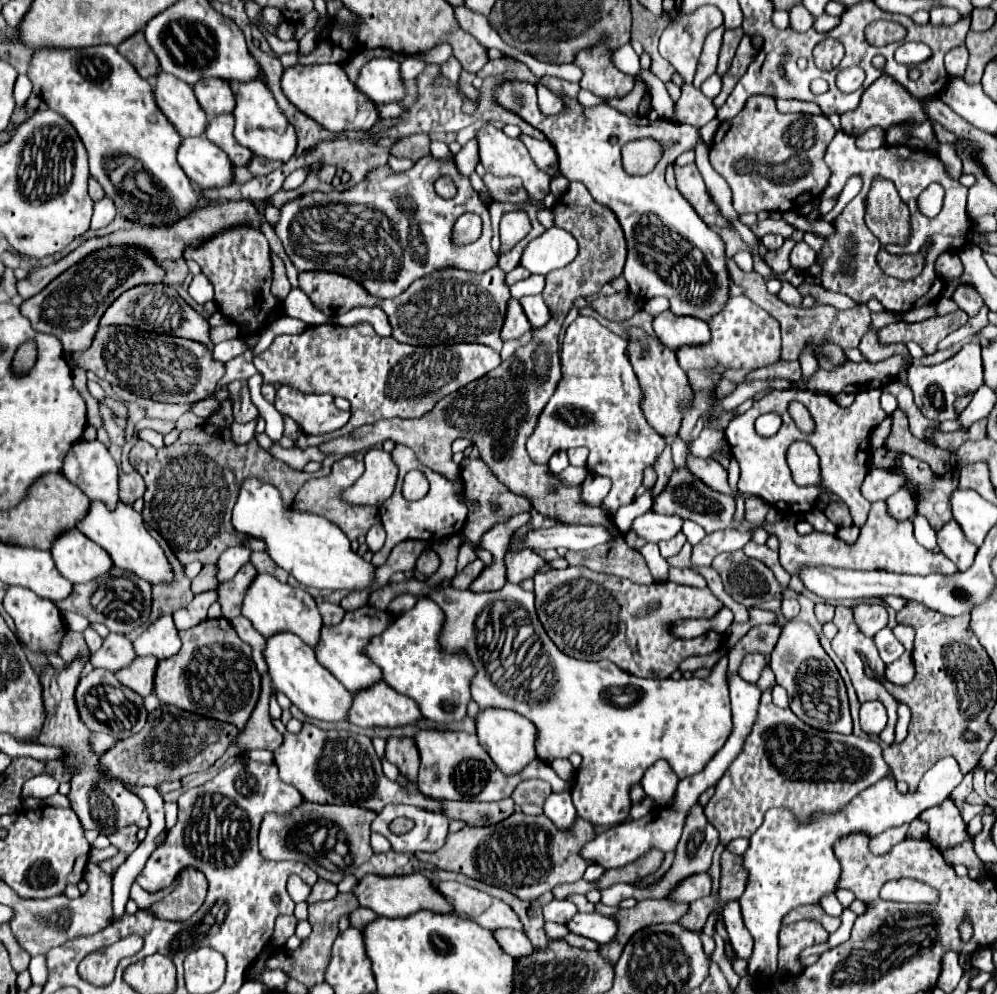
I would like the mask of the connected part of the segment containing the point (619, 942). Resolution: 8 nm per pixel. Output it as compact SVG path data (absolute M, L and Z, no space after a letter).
M648 898L640 900L634 908L630 910L618 910L612 918L618 924L618 936L610 944L600 944L598 950L606 960L612 962L612 966L618 962L626 942L632 938L634 932L650 926L650 924L660 924L660 922L678 922L682 914L686 914L688 904L678 904L672 902L670 898Z

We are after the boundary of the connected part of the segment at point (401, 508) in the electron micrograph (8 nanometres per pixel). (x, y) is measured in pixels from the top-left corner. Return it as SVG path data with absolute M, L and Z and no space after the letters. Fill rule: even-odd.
M396 444L396 448L392 450L392 458L394 462L398 464L400 468L400 476L398 476L398 484L396 484L396 490L394 494L380 506L380 520L382 520L382 526L386 530L386 544L382 550L378 550L372 558L372 562L376 566L382 566L392 548L398 544L398 542L404 542L404 540L422 540L422 542L434 542L434 540L440 540L440 538L448 538L448 536L456 536L458 532L462 532L464 528L464 522L466 522L466 514L468 514L468 508L460 496L460 492L464 491L462 480L456 482L450 482L446 476L426 468L420 460L416 460L414 452L402 444ZM412 468L418 468L426 474L428 482L430 482L430 492L422 498L422 500L406 500L402 496L402 480L406 476L406 472L410 472Z

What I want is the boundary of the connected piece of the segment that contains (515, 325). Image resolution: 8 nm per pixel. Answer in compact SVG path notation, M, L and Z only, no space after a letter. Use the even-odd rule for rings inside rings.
M516 298L508 300L508 310L506 310L506 318L504 318L504 326L502 326L502 340L510 340L510 338L518 338L526 332L530 332L530 322L526 320L526 314L522 312L522 306Z

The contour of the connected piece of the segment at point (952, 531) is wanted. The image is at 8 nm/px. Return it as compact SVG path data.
M950 520L946 522L940 530L938 530L938 548L940 552L950 558L958 570L968 570L974 562L974 556L976 556L976 546L970 544L960 528L960 524L956 520Z

